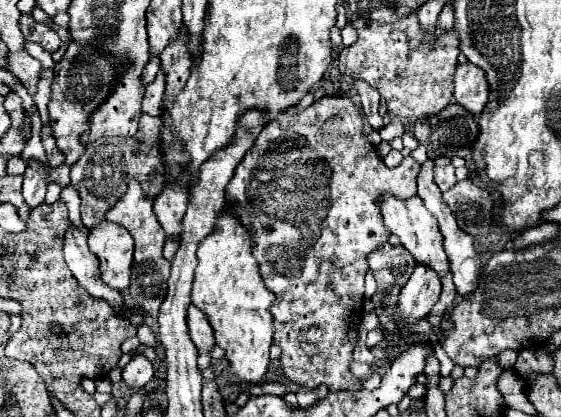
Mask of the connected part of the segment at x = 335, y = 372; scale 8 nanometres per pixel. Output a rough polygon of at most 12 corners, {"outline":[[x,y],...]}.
{"outline":[[351,94],[263,128],[225,194],[305,388],[349,372],[387,168]]}

